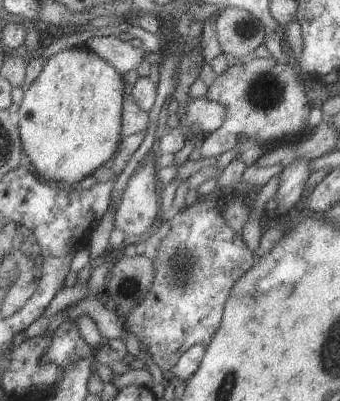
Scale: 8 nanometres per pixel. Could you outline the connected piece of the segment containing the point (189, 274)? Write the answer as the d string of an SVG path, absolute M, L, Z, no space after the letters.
M217 195L201 197L190 207L183 207L179 213L171 213L170 219L163 223L145 240L146 254L155 267L155 278L144 301L136 305L127 317L122 318L126 332L134 334L145 345L148 353L158 367L170 375L179 360L197 344L208 348L223 317L223 306L230 297L231 287L238 277L246 274L255 265L253 253L248 251L240 234L233 232L224 223Z

